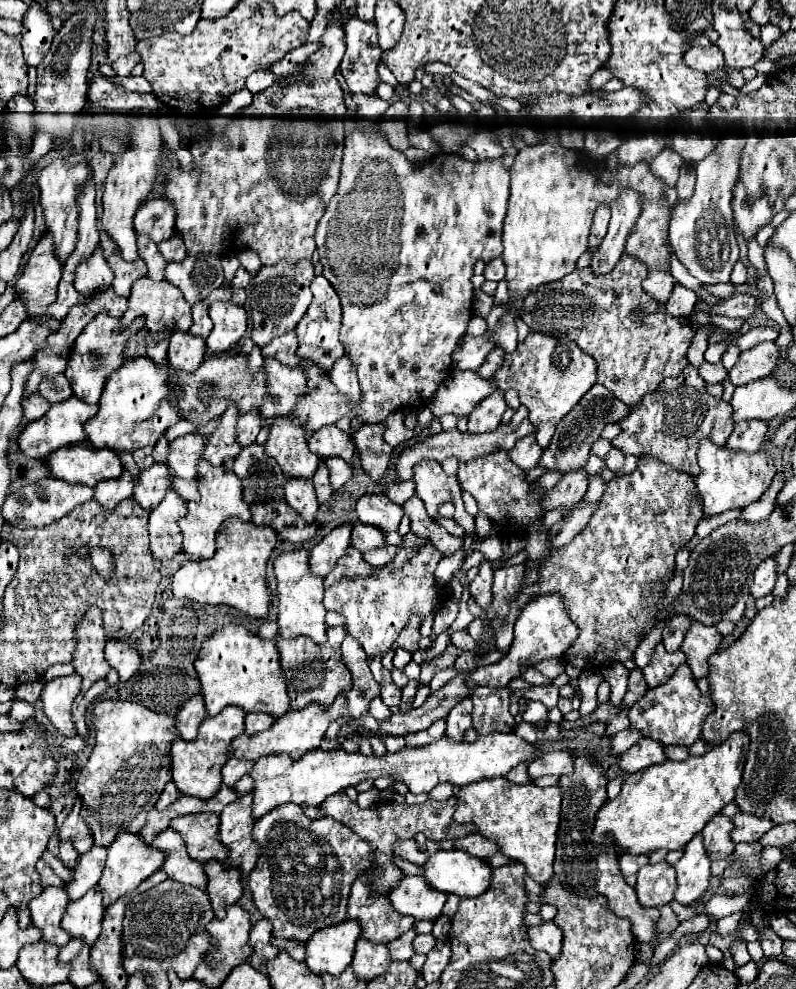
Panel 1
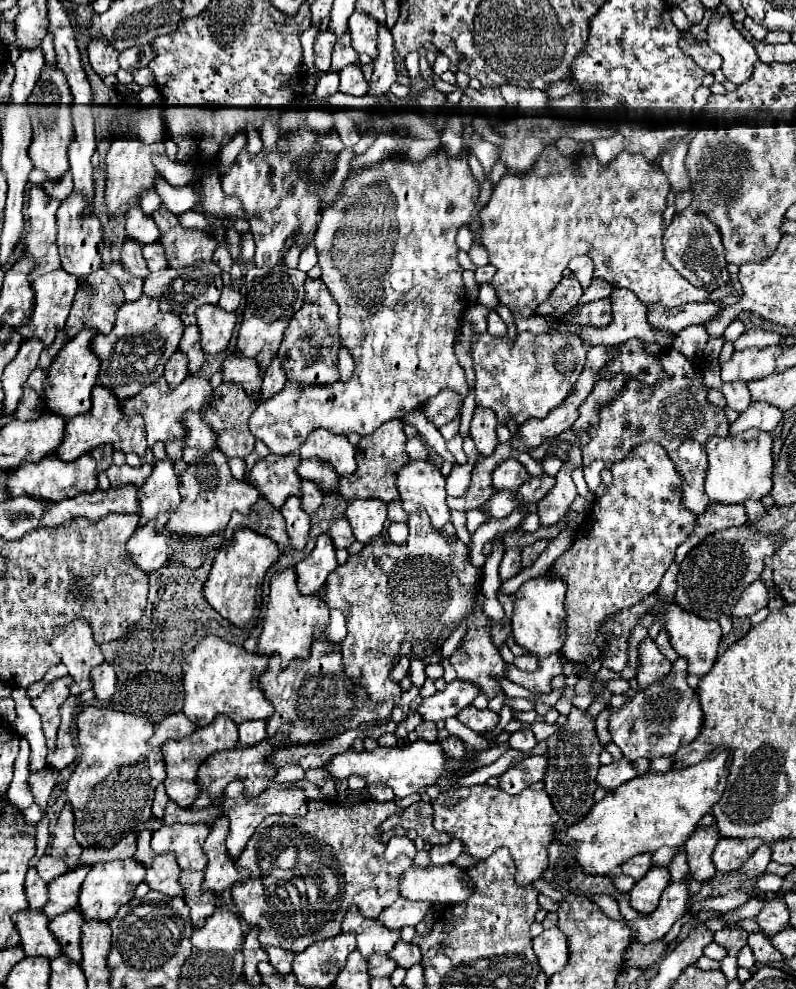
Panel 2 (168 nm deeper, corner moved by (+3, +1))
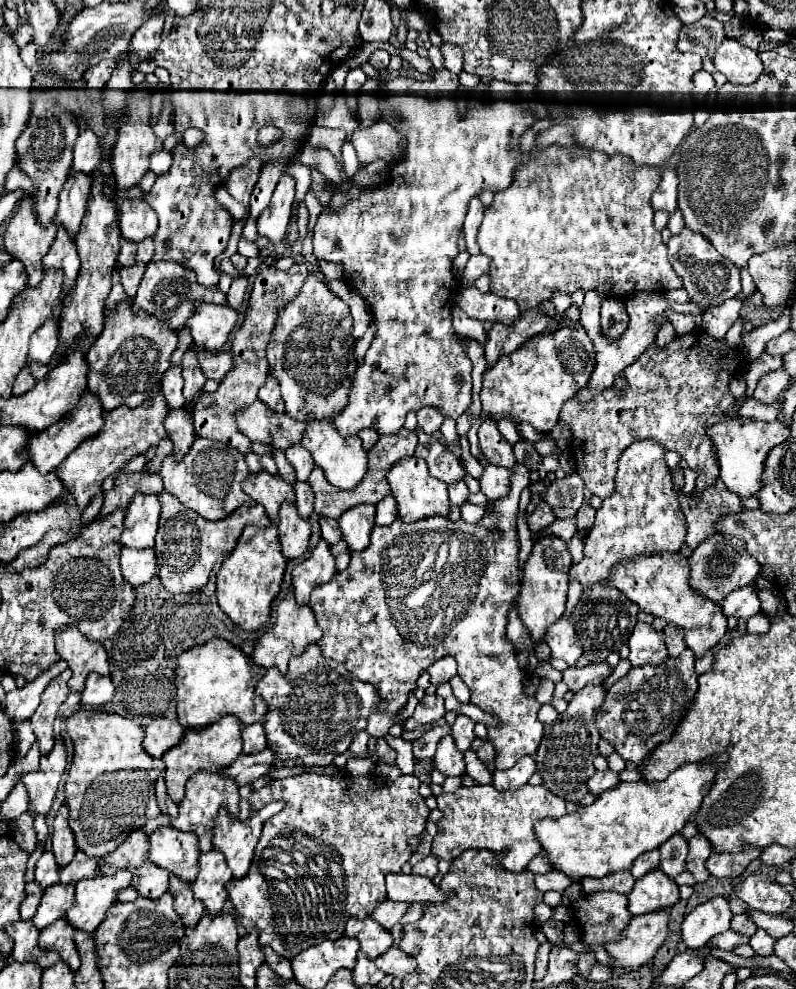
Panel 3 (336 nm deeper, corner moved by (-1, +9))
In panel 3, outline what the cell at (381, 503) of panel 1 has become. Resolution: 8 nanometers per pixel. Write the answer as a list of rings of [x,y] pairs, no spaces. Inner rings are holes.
[[[372,503],[352,507],[352,511],[344,511],[344,515],[340,515],[338,523],[350,551],[362,551],[368,547],[374,517],[376,517],[376,505]]]

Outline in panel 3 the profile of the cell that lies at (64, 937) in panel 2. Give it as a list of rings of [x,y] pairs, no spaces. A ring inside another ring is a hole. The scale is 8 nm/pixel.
[[[58,919],[40,931],[40,947],[58,951],[60,957],[72,967],[72,971],[78,971],[80,953],[74,943],[74,927],[70,927],[66,919]]]

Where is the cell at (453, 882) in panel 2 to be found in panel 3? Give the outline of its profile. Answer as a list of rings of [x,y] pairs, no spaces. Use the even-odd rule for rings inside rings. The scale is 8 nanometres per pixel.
[[[390,873],[386,877],[388,899],[406,901],[406,903],[440,903],[454,895],[452,891],[440,891],[440,887],[426,875],[414,873]]]

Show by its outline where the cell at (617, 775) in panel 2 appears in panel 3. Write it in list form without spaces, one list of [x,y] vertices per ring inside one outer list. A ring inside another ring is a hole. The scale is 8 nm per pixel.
[[[608,769],[608,771],[596,771],[592,775],[592,779],[588,779],[588,791],[600,795],[600,793],[616,787],[618,783],[620,783],[620,773],[612,771],[612,769]]]

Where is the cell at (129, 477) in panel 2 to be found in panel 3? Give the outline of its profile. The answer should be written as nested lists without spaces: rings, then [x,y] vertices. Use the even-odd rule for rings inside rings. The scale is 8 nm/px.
[[[198,437],[192,445],[190,455],[178,461],[174,455],[168,455],[162,461],[158,475],[164,481],[164,489],[180,499],[180,503],[208,521],[218,521],[228,517],[242,503],[250,503],[248,495],[242,491],[242,481],[248,475],[244,455],[234,447],[228,447],[220,441]]]

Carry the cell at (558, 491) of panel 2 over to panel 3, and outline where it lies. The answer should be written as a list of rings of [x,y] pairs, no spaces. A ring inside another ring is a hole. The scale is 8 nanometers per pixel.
[[[538,503],[534,515],[528,517],[528,527],[532,529],[532,533],[538,533],[540,529],[552,525],[554,519],[556,519],[556,517],[554,517],[554,511],[550,509],[550,505],[548,505],[548,503]]]

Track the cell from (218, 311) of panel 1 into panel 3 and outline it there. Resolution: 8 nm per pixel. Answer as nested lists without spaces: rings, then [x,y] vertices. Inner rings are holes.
[[[198,303],[194,315],[186,321],[192,329],[192,337],[206,351],[220,351],[220,347],[228,341],[238,313],[228,305],[212,305]]]

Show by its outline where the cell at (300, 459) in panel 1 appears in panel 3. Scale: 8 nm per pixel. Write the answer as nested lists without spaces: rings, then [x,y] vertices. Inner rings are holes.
[[[268,471],[250,473],[244,481],[244,491],[258,503],[266,507],[268,517],[276,523],[280,505],[284,501],[294,501],[294,485],[288,483],[282,475],[272,475]]]

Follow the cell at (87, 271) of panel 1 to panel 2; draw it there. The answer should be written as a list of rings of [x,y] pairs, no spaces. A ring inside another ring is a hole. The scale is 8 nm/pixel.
[[[72,193],[60,203],[60,209],[56,213],[58,221],[58,249],[60,249],[60,261],[62,269],[76,275],[84,277],[102,267],[102,251],[104,251],[104,241],[102,241],[102,225],[96,215],[84,215],[84,197],[80,193]]]

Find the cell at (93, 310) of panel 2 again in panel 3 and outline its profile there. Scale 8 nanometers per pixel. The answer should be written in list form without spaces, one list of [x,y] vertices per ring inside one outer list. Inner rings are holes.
[[[114,269],[114,273],[112,273],[111,284],[112,288],[108,299],[106,299],[106,306],[108,307],[108,311],[112,311],[112,313],[114,313],[114,311],[116,311],[116,305],[128,299],[128,295],[126,294],[122,283],[120,283],[118,269]]]

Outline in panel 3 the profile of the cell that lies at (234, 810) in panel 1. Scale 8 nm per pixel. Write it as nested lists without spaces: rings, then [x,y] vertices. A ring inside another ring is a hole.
[[[210,849],[200,855],[200,873],[192,883],[192,893],[206,905],[208,913],[216,915],[228,899],[226,883],[230,879],[232,871],[228,869],[220,849]]]

